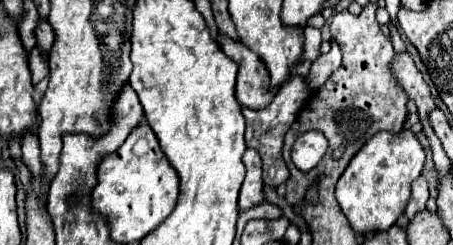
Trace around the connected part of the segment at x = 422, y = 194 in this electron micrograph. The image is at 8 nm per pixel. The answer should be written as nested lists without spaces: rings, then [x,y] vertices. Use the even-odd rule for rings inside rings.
[[[420,175],[420,177],[412,183],[412,199],[410,199],[408,207],[406,207],[406,217],[412,219],[414,213],[424,211],[428,197],[430,197],[430,193],[428,193],[428,181]]]

